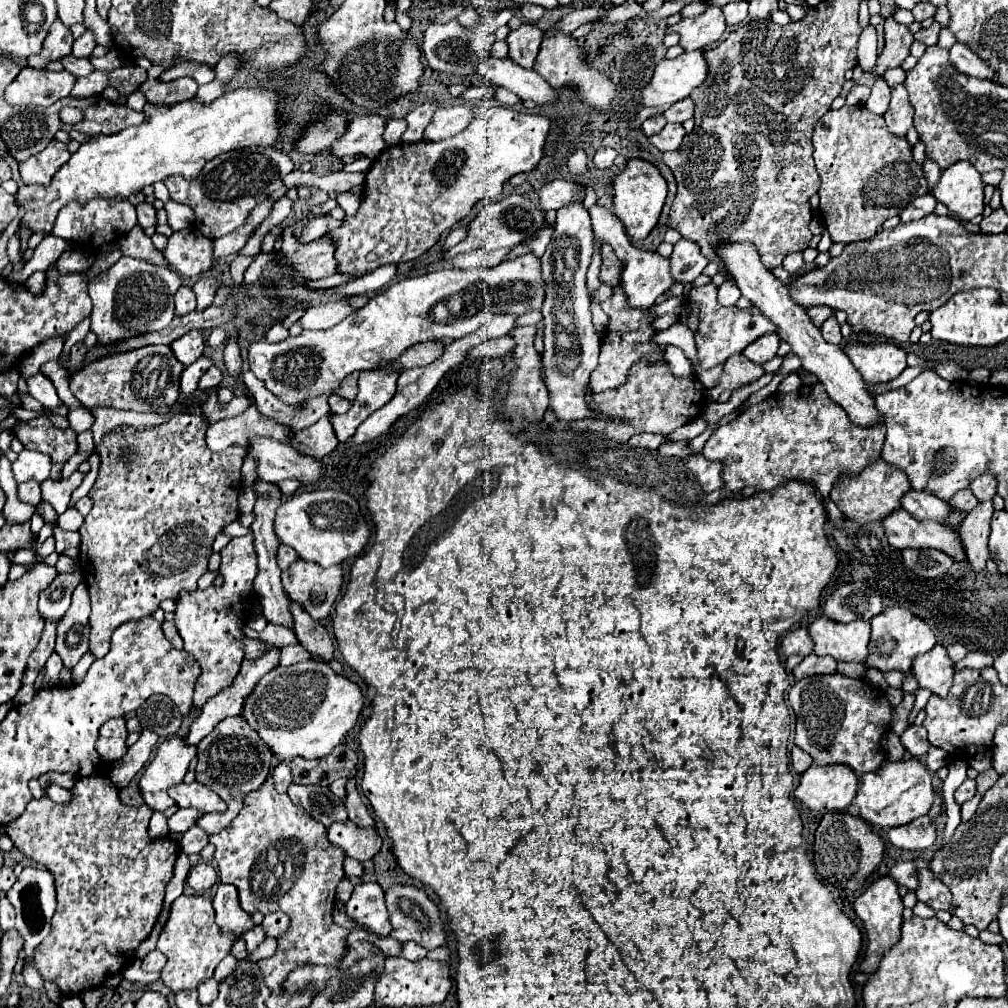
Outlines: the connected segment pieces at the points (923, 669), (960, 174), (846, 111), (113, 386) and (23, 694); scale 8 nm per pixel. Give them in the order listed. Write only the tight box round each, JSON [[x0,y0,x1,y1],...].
[[912,645,954,697],[932,161,984,221],[812,105,928,245],[70,345,184,413],[12,685,34,705]]

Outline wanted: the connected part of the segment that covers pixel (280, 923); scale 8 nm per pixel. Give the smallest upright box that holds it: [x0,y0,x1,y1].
[262,913,290,937]

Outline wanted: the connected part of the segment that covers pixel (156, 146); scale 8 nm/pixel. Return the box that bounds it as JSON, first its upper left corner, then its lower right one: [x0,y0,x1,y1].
[16,89,278,237]

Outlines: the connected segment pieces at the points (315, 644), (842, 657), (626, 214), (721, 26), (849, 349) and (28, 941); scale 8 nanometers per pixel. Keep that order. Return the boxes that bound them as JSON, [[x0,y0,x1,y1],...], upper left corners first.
[[290,601,334,661],[808,615,870,661],[614,159,668,241],[666,7,726,51],[844,341,906,383],[6,867,56,961]]

